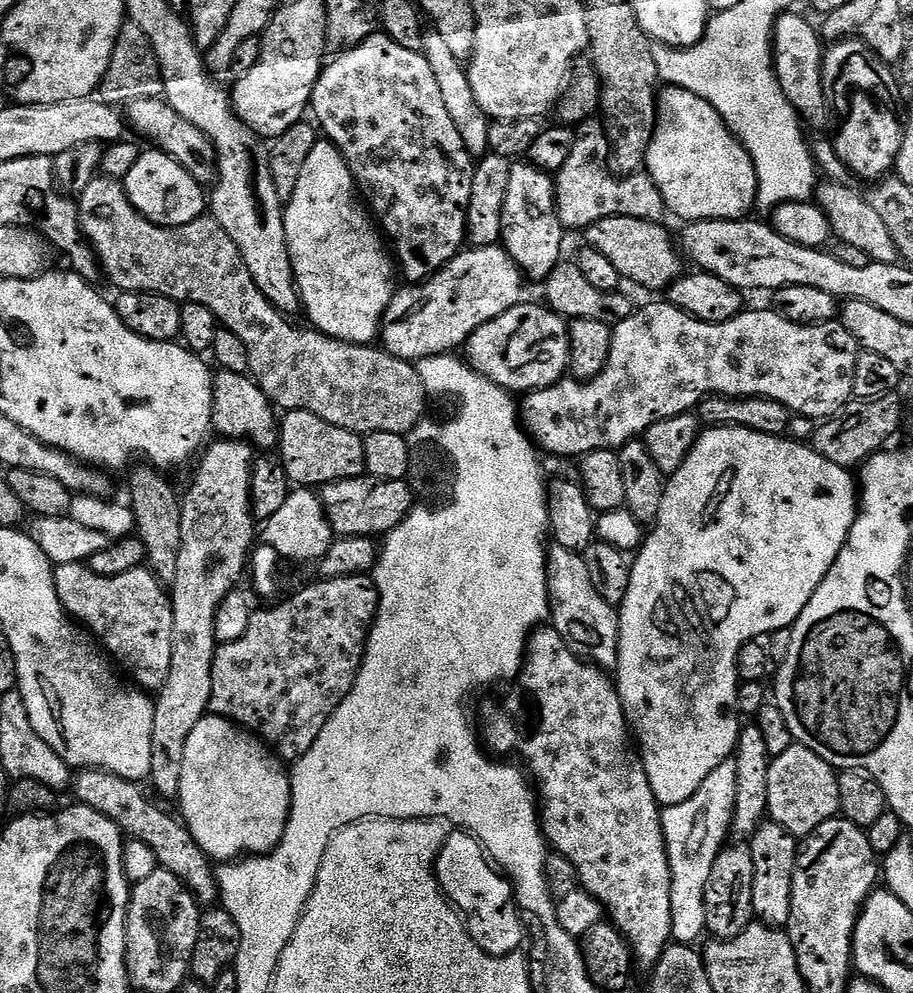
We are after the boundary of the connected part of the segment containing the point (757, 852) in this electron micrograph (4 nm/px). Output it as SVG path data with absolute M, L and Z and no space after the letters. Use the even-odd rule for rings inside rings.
M764 822L750 837L750 851L754 862L754 878L752 879L753 917L765 928L783 929L790 918L792 875L798 855L797 837L790 835L777 824Z

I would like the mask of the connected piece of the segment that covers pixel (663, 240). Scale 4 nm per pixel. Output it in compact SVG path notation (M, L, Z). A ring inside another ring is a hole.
M608 217L600 220L583 233L583 243L600 251L625 281L633 280L640 288L663 293L682 275L680 262L662 224L632 217Z

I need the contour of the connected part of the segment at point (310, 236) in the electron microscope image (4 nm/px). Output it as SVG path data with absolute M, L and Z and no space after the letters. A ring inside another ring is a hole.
M321 142L309 147L307 151L306 166L302 166L294 194L283 209L284 242L288 247L288 260L292 263L294 288L297 293L300 291L304 312L312 323L309 325L320 335L342 344L368 346L381 335L381 321L384 312L391 305L394 295L394 260L386 251L385 241L374 227L373 221L366 212L364 217L363 210L356 205L357 193L354 191L352 172L338 149L330 143Z

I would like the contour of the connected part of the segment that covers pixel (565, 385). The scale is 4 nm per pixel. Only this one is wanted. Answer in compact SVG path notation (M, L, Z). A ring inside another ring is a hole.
M661 302L661 304L648 304L645 308L637 310L633 316L628 316L616 329L611 329L611 339L608 342L608 357L605 360L604 368L598 375L587 382L577 382L572 378L561 378L556 384L549 388L542 388L537 391L529 391L523 397L522 403L518 408L518 415L522 421L522 428L529 440L541 453L549 452L552 456L576 456L583 458L591 455L592 452L607 452L609 450L619 450L624 445L635 441L646 429L662 422L666 418L685 415L692 407L699 402L703 396L733 396L740 400L743 396L749 396L752 400L773 400L776 404L781 404L784 408L789 408L792 412L797 412L800 416L805 416L808 420L824 422L837 414L843 413L849 407L848 400L853 399L852 387L856 377L857 357L854 358L840 344L835 344L828 337L827 327L809 326L807 324L791 324L769 310L763 312L741 311L739 316L733 320L728 320L724 324L702 324L699 320L694 320L679 312L673 304Z

